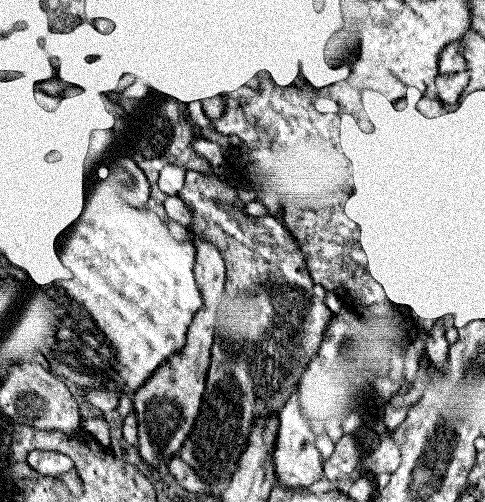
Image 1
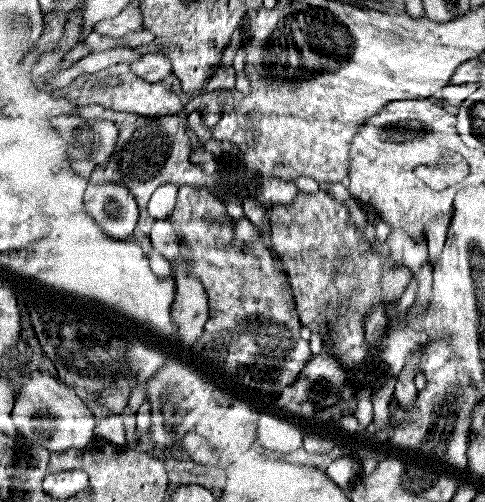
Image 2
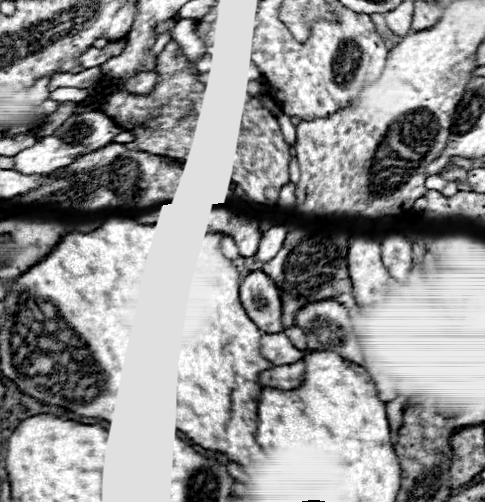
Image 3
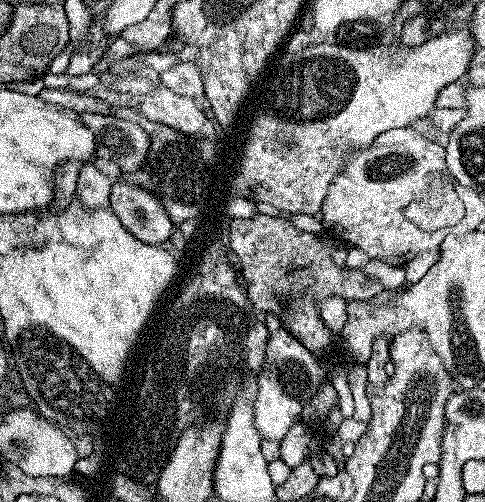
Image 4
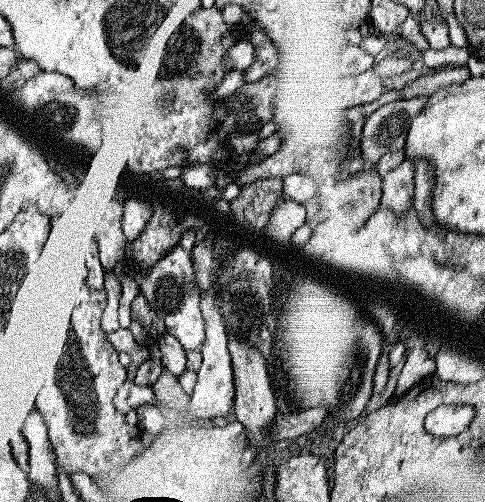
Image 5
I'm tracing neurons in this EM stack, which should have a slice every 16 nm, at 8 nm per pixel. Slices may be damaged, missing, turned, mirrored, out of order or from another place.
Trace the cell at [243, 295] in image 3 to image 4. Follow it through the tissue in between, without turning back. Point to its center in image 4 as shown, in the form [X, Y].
[141, 213]

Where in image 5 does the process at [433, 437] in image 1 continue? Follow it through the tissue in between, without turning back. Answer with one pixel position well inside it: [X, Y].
[80, 377]

